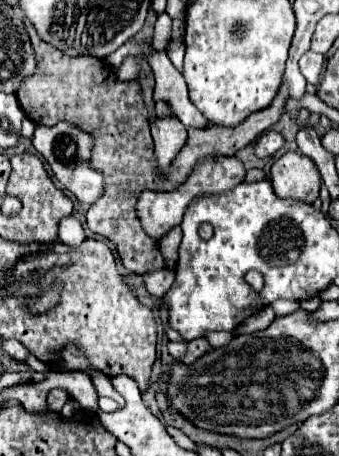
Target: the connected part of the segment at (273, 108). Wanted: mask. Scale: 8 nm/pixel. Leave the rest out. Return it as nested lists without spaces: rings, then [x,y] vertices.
[[[25,18],[25,28],[31,38],[33,56],[37,62],[35,74],[23,80],[17,90],[17,100],[25,110],[27,118],[35,124],[55,126],[57,122],[69,122],[83,132],[93,136],[93,150],[89,166],[103,174],[103,196],[87,210],[87,226],[91,232],[105,236],[111,240],[119,252],[119,258],[127,270],[137,274],[145,274],[151,270],[159,270],[165,266],[159,246],[143,234],[143,228],[135,214],[137,198],[143,190],[175,190],[187,174],[193,170],[195,162],[209,154],[237,154],[237,150],[245,148],[253,140],[257,140],[265,130],[279,122],[285,112],[285,104],[289,100],[289,88],[283,84],[275,100],[259,112],[253,112],[243,124],[233,128],[225,126],[207,126],[207,128],[187,128],[187,142],[181,152],[171,162],[169,170],[163,174],[157,172],[155,166],[155,148],[149,134],[147,110],[141,94],[141,86],[137,80],[121,82],[111,66],[95,56],[69,56],[59,52],[55,46],[43,42],[35,26]]]

